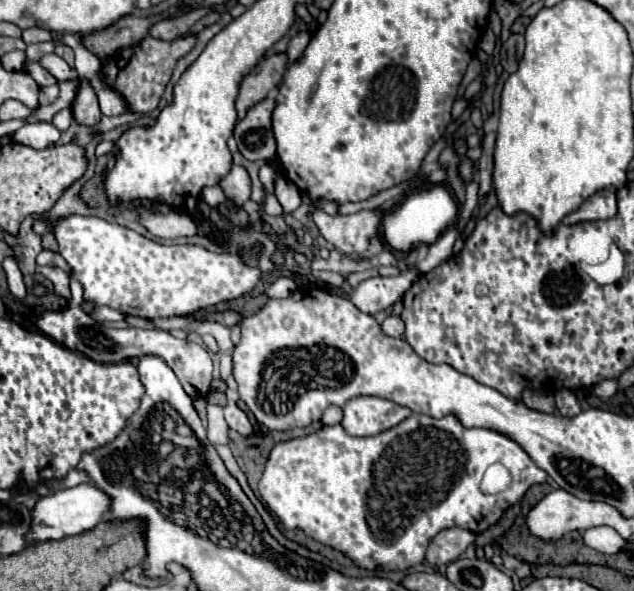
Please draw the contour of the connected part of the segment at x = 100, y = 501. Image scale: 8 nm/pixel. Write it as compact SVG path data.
M79 484L75 488L63 488L49 496L43 496L37 500L37 506L33 510L33 526L27 536L27 540L61 540L65 536L75 536L87 530L93 530L97 522L107 516L111 510L111 498L101 488L93 484Z

